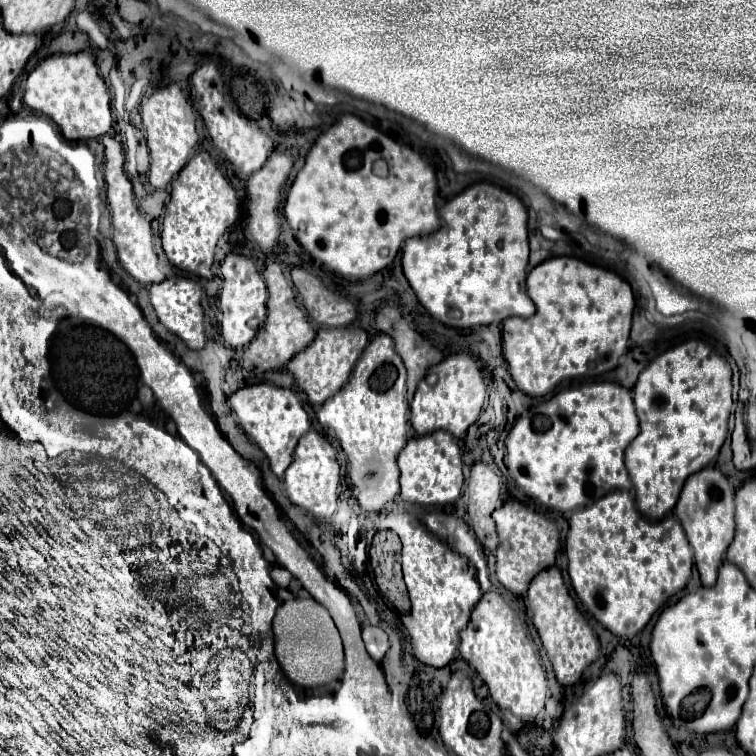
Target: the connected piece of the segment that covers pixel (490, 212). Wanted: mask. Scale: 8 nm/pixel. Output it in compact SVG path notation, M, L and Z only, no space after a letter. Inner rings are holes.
M477 183L477 185L471 185L469 189L465 189L463 193L459 193L455 199L451 199L447 205L441 207L441 229L437 229L435 233L427 235L427 237L411 237L409 241L405 241L405 247L403 247L403 257L401 257L401 263L403 263L403 273L409 281L409 285L413 287L419 303L431 313L431 317L435 317L437 321L449 325L449 327L457 327L457 329L471 329L471 327L479 327L479 325L491 325L491 323L501 323L505 321L507 317L531 317L535 315L535 305L533 301L529 299L527 295L527 287L525 287L525 279L527 279L527 259L529 259L529 243L527 243L527 209L525 205L515 197L511 195L509 191L501 189L501 187L495 187L491 183ZM449 309L461 309L463 317L461 319L451 319L447 315Z

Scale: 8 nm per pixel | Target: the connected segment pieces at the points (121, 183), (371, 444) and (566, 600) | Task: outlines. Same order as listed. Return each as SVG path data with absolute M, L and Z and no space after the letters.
M109 133L101 135L101 143L105 145L105 181L107 181L107 203L111 207L111 219L113 219L113 243L117 249L117 257L121 267L141 285L153 285L165 279L165 275L159 271L157 255L153 251L153 231L149 219L145 219L137 205L135 205L135 195L133 187L123 171L123 145Z
M379 333L353 367L347 385L327 399L317 413L321 425L335 431L347 463L357 501L365 511L381 511L399 495L397 455L409 439L409 403L405 399L407 369L393 347L393 339Z
M549 567L549 569L541 571L531 581L525 601L533 613L533 625L541 637L543 647L547 649L547 655L553 665L557 681L563 687L575 685L581 679L583 671L599 657L599 641L597 641L593 629L589 627L589 623L585 621L585 617L579 613L573 597L569 595L561 571L557 567Z

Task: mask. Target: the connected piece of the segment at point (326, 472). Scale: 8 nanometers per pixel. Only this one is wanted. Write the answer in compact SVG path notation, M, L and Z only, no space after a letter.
M309 431L307 435L301 437L301 441L295 449L295 459L289 465L289 469L285 471L285 491L291 499L291 503L303 507L317 519L327 519L337 509L339 483L341 483L341 467L337 461L335 447L317 431Z

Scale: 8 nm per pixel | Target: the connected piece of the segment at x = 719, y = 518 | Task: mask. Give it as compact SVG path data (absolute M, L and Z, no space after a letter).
M713 465L705 467L701 473L695 473L693 477L687 479L679 503L675 507L675 515L679 517L689 545L693 547L695 553L695 565L701 575L701 583L705 587L715 585L717 581L717 569L723 563L723 555L727 547L733 541L735 533L735 521L733 521L733 489L729 487L727 477Z

